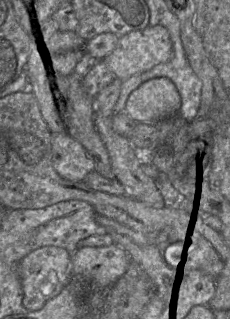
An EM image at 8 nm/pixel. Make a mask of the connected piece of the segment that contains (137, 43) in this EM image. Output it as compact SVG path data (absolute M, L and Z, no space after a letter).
M156 25L120 36L114 51L103 60L116 78L126 80L169 61L172 54L168 29Z

